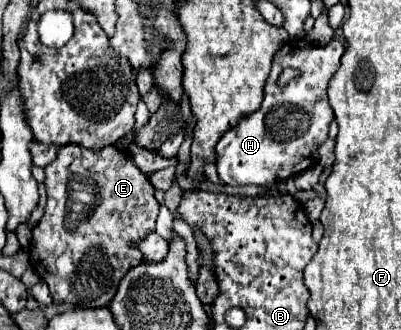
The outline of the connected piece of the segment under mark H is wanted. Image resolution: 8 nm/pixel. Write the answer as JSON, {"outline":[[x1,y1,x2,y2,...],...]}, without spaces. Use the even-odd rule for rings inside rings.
{"outline":[[290,39,280,51,276,51,272,59,272,71,264,85,264,101,258,107,258,111,242,117,230,131,226,131,220,141,216,143,216,169,218,177,226,185,266,185,266,183,278,183,288,177,294,177,308,167,318,163,318,145,326,141,328,137,328,125,334,119,332,107,328,105,328,83,332,75,338,71,340,57,344,53,344,43,332,39,326,45,312,45,306,39],[286,67,300,69,304,75,298,79,290,79,284,87,278,85,280,73]]}

